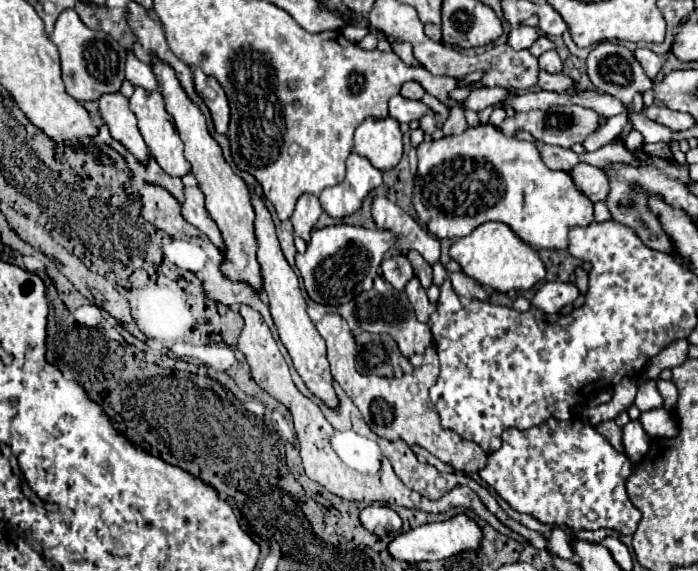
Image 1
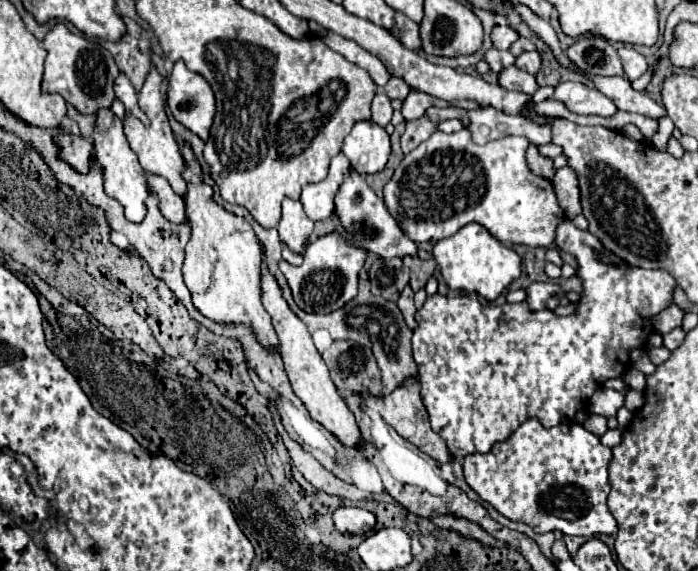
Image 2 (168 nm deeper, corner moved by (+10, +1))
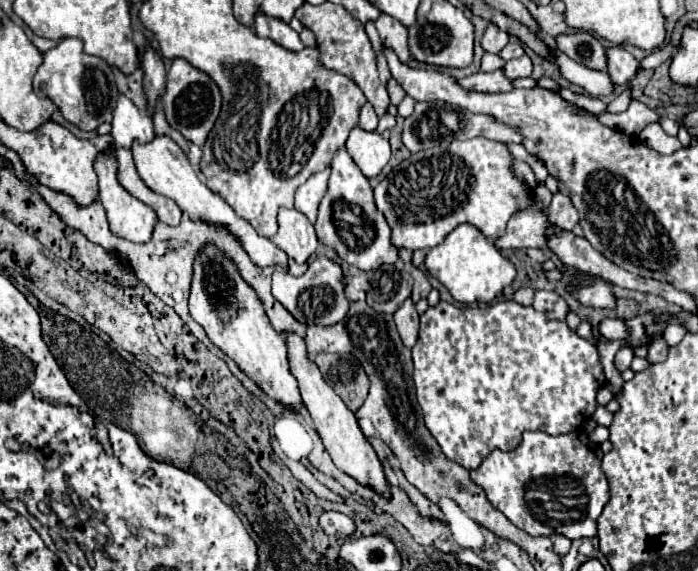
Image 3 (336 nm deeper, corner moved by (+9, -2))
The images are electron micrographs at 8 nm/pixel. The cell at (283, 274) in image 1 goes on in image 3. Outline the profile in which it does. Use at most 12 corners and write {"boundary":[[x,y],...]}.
{"boundary":[[287,334],[291,374],[335,466],[387,498],[355,414]]}

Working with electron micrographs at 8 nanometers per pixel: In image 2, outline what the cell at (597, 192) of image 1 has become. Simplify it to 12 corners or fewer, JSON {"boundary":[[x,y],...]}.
{"boundary":[[562,167],[552,179],[560,207],[574,219],[580,207],[578,173]]}

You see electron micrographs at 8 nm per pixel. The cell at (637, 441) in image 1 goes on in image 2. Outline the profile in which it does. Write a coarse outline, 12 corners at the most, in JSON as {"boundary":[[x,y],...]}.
{"boundary":[[608,429],[600,441],[608,447],[622,443],[620,429]]}

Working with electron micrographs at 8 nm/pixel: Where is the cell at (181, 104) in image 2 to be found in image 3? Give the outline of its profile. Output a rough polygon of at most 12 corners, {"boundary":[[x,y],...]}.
{"boundary":[[173,60],[161,98],[169,126],[197,146],[219,116],[219,86]]}

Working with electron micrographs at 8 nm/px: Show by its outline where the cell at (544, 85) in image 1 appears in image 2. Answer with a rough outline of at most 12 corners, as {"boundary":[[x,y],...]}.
{"boundary":[[508,67],[500,71],[504,89],[534,95],[540,89],[536,77]]}

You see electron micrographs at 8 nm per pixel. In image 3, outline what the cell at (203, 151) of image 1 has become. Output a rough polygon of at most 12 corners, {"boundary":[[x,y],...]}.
{"boundary":[[207,246],[189,312],[275,402],[301,412],[287,344]]}

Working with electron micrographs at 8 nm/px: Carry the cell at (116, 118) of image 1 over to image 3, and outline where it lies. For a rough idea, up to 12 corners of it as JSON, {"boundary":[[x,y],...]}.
{"boundary":[[95,160],[109,230],[135,244],[151,240],[157,214],[117,180],[117,160]]}

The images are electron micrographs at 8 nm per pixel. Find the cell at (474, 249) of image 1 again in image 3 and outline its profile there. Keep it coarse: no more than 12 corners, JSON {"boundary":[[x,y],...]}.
{"boundary":[[471,224],[425,256],[463,304],[491,302],[515,266]]}

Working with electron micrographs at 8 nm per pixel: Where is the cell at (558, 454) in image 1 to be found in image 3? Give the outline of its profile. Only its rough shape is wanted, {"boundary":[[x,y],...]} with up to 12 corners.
{"boundary":[[525,432],[471,478],[531,536],[597,536],[609,502],[585,432]]}

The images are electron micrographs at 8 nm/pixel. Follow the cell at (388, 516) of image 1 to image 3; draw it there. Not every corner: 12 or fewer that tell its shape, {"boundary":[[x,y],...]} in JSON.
{"boundary":[[323,512],[319,524],[327,536],[343,540],[355,532],[341,512]]}

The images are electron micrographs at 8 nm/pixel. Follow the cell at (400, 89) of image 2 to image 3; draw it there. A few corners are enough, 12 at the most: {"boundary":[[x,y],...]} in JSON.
{"boundary":[[393,78],[387,82],[387,92],[393,106],[405,96],[405,90]]}

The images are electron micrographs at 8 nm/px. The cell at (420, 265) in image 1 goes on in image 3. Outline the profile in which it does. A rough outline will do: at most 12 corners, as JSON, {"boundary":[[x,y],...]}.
{"boundary":[[413,264],[405,270],[413,276],[413,296],[417,304],[431,292],[427,276]]}

